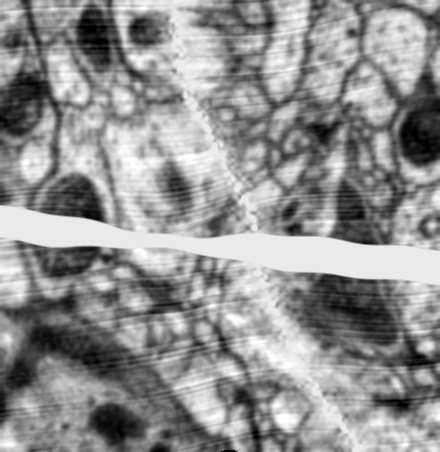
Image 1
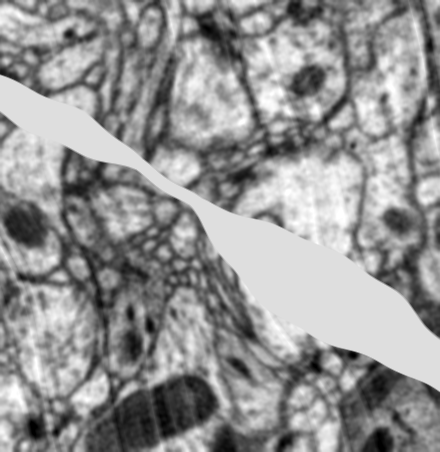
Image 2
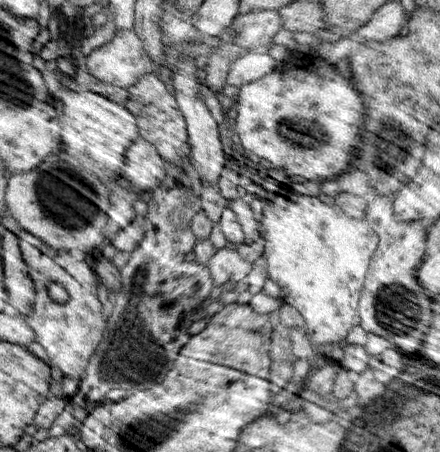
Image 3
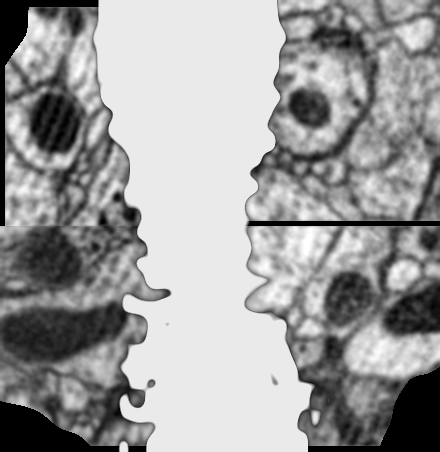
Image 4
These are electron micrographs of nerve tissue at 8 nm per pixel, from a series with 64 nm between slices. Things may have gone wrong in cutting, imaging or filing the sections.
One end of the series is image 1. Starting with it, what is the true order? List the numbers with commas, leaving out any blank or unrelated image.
1, 3, 4, 2

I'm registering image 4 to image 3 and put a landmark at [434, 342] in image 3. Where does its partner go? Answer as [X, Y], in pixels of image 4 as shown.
[365, 341]

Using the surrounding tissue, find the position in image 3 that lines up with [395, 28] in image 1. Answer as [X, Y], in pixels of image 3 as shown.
[101, 111]

